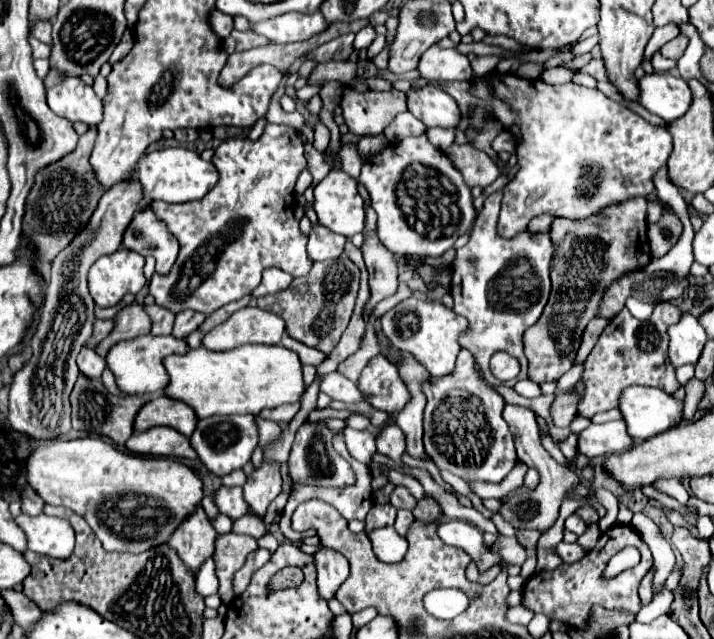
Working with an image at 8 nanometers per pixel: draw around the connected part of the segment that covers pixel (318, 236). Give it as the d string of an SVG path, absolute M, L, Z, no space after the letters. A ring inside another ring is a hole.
M314 225L310 239L308 239L308 257L312 261L326 261L326 259L336 259L342 255L344 251L344 243L346 239L330 233L326 227L322 225Z

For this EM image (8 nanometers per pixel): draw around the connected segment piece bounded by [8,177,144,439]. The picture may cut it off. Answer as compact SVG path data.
M132 177L132 181L120 181L120 185L112 185L112 189L108 189L104 193L104 197L100 199L98 209L94 211L86 229L80 231L76 235L76 239L64 251L60 251L60 255L52 261L52 277L50 277L50 285L46 289L46 301L40 311L40 321L36 325L36 333L30 339L32 357L14 375L14 383L10 387L8 421L16 431L22 431L34 439L54 439L54 437L60 437L70 431L70 399L68 397L78 379L76 355L80 353L84 341L92 335L92 323L94 323L94 301L88 293L88 281L86 281L88 269L92 267L92 263L98 257L110 255L122 245L122 233L128 227L128 223L132 221L132 217L136 213L136 205L142 201L142 197L144 195L142 195L142 189L140 189L136 177Z

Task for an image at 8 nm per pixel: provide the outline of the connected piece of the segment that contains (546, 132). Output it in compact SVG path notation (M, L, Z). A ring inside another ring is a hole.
M492 75L486 77L492 87L490 99L480 101L470 95L472 81L462 83L444 83L444 91L448 91L460 105L462 121L460 129L466 131L468 125L482 127L488 115L494 115L514 137L516 137L516 153L520 171L518 175L504 187L502 211L498 221L498 233L502 237L514 237L518 231L524 231L532 217L540 213L552 213L554 217L570 217L570 219L586 219L596 215L610 203L620 203L636 195L654 193L652 175L666 165L672 153L672 137L666 127L656 127L644 121L640 115L630 111L628 107L608 99L598 89L586 89L574 83L568 85L546 85L542 81L528 81L518 75ZM476 105L474 115L468 115L468 107Z

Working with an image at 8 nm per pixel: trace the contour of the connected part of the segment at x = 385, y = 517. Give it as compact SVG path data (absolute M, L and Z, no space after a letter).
M388 503L388 505L374 505L366 517L366 531L376 529L376 527L384 527L384 525L394 525L396 519L396 509Z

